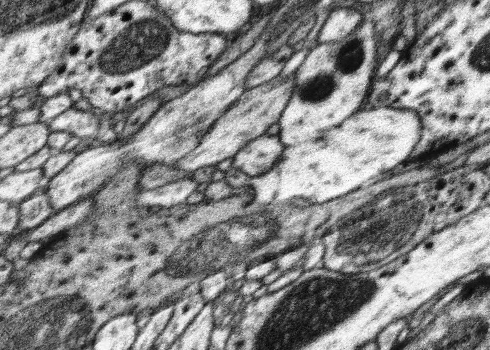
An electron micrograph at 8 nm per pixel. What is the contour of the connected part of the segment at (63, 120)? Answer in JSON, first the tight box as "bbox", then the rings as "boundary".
{"bbox":[47,106,100,141],"boundary":[[[73,106],[71,109],[67,109],[65,113],[54,117],[47,125],[52,132],[68,132],[73,136],[74,141],[83,138],[88,139],[95,133],[99,133],[100,129],[98,112],[79,111]]]}

